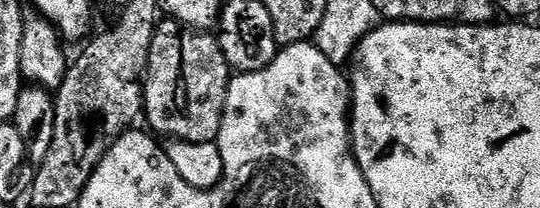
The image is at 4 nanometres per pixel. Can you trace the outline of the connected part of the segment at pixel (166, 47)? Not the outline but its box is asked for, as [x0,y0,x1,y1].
[143,17,232,143]

